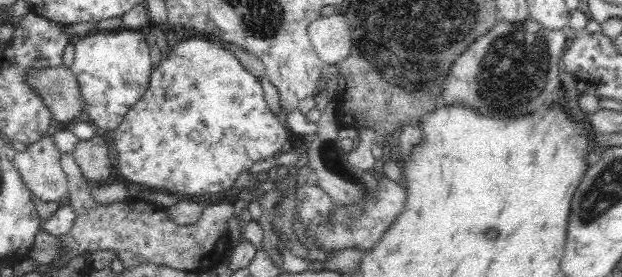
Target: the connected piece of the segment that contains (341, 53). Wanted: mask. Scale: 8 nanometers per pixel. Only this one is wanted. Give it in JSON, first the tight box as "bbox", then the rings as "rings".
{"bbox":[308,16,351,66],"rings":[[[345,16],[317,19],[308,30],[316,56],[326,66],[337,65],[351,53],[351,29]]]}

